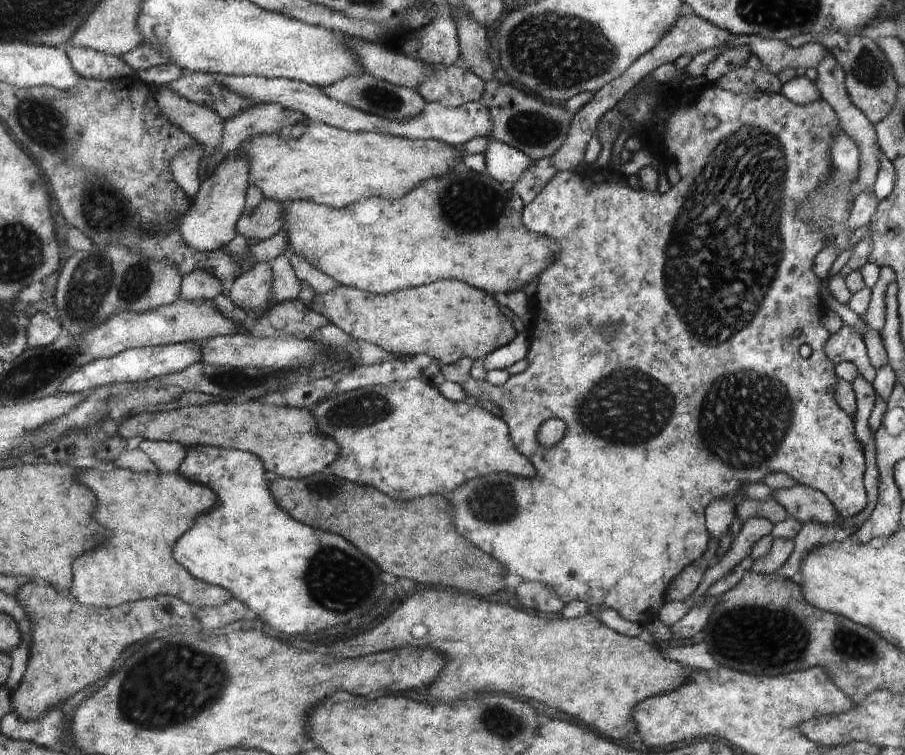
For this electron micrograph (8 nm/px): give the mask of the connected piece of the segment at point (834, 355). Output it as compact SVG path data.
M849 325L827 338L824 345L826 356L837 365L840 362L852 362L858 372L870 383L874 383L877 370L870 362L865 341Z

